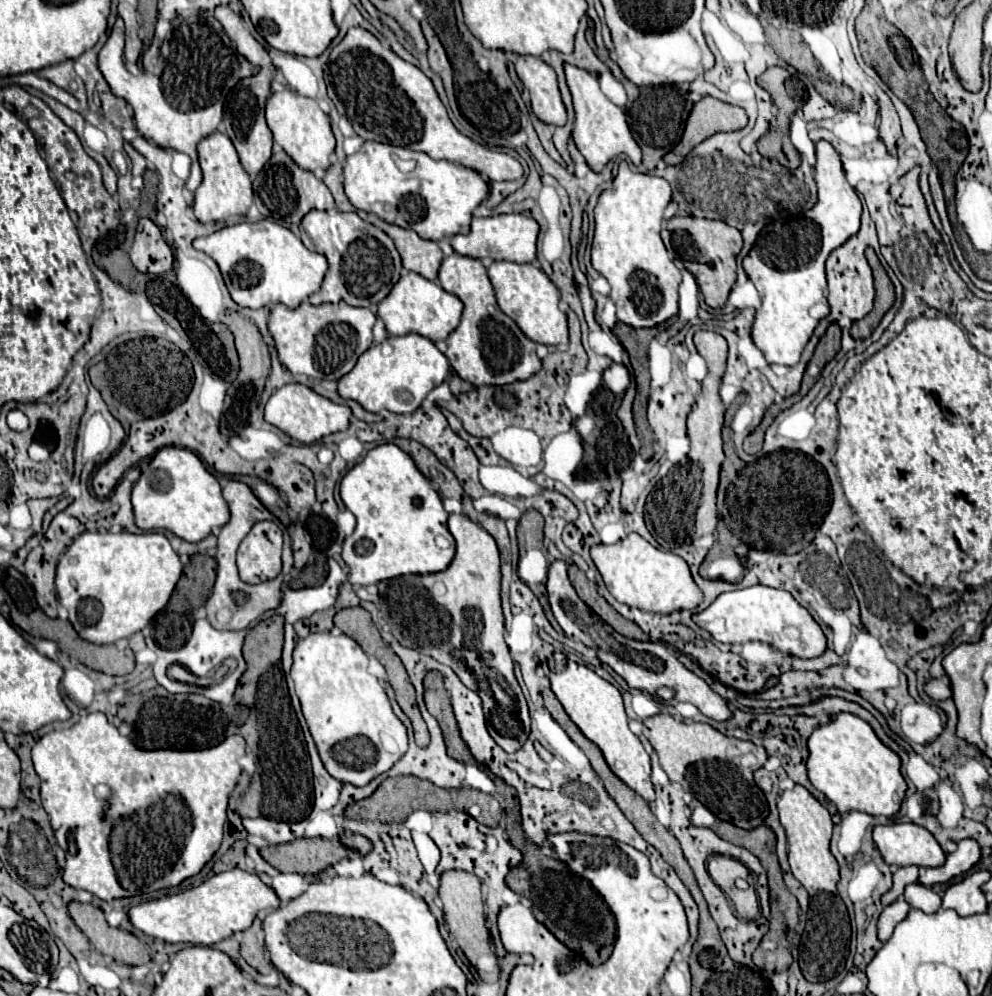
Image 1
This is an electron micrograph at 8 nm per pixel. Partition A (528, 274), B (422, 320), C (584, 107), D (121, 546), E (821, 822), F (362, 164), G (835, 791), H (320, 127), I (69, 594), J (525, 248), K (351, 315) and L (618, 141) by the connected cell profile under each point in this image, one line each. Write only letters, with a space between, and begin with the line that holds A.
A
B
C L
D I
E
F
G
H
J
K

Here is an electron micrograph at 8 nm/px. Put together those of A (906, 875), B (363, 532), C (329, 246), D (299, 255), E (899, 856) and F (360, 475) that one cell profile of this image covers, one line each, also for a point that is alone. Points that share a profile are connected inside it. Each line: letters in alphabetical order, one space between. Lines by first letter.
A
B F
C
D
E

